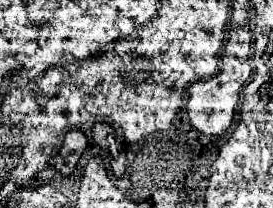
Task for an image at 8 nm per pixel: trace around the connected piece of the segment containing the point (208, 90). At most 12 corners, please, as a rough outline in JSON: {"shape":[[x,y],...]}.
{"shape":[[228,28],[222,70],[188,88],[192,128],[224,134],[252,74],[246,32]]}

